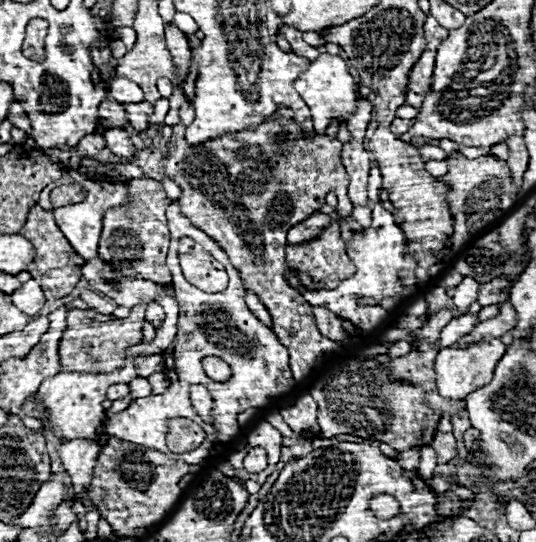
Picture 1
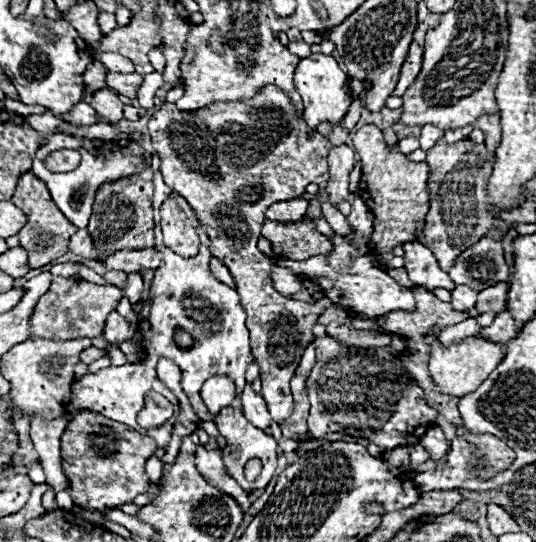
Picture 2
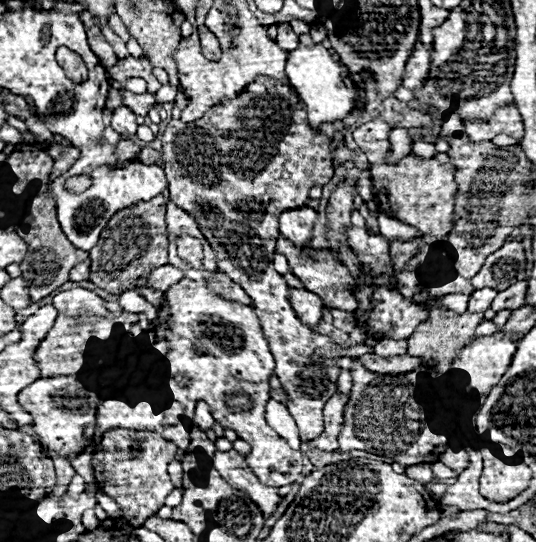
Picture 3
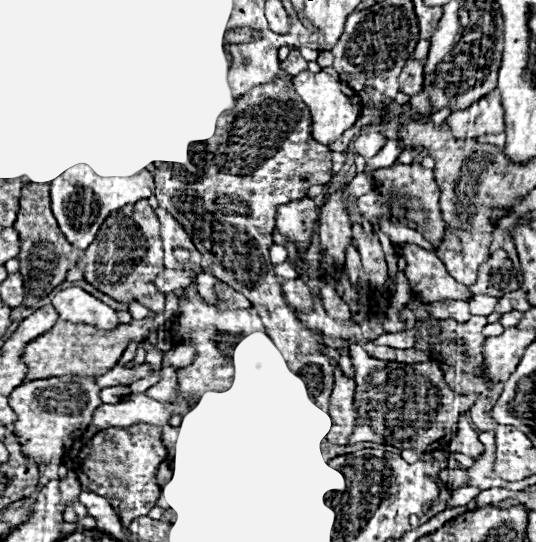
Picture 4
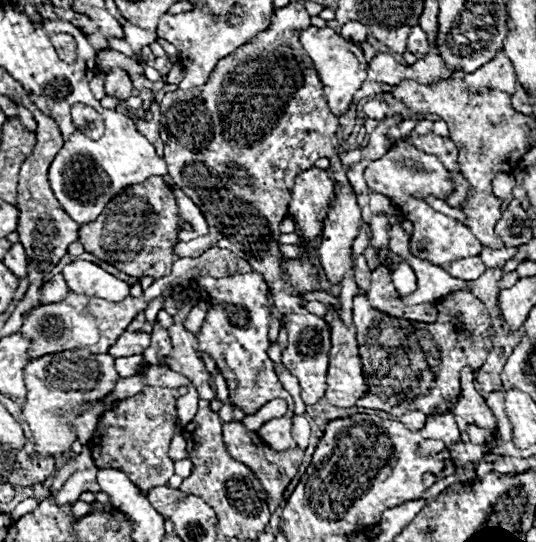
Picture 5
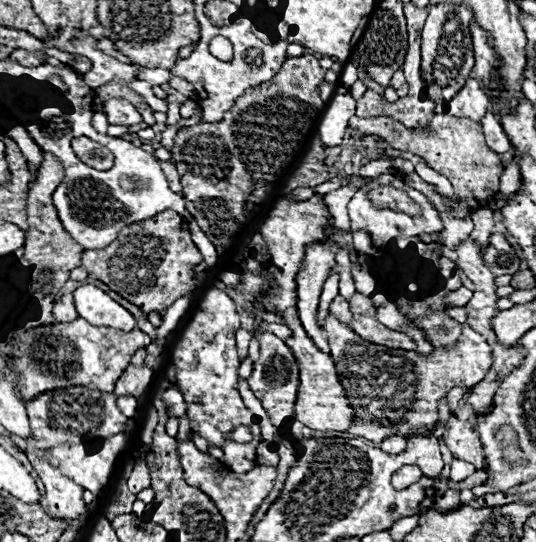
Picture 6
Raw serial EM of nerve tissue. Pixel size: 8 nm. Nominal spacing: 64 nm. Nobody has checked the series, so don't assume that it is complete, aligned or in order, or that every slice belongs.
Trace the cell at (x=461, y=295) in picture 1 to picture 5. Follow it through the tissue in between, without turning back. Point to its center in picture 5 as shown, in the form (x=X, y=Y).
(x=493, y=258)

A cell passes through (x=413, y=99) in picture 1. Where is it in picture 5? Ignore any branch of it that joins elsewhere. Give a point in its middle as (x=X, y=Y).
(x=418, y=44)

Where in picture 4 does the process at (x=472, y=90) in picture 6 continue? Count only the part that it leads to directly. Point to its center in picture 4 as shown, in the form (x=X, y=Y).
(x=485, y=116)

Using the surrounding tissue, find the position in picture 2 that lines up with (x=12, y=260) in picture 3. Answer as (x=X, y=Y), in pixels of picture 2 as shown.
(x=8, y=230)

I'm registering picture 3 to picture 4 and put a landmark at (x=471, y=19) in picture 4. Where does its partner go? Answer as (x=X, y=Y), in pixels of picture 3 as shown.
(x=481, y=27)

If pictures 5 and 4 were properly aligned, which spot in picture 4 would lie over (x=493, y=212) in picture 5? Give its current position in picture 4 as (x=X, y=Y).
(x=478, y=259)

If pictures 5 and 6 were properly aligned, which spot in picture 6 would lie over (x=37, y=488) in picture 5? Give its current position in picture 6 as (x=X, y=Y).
(x=50, y=541)

